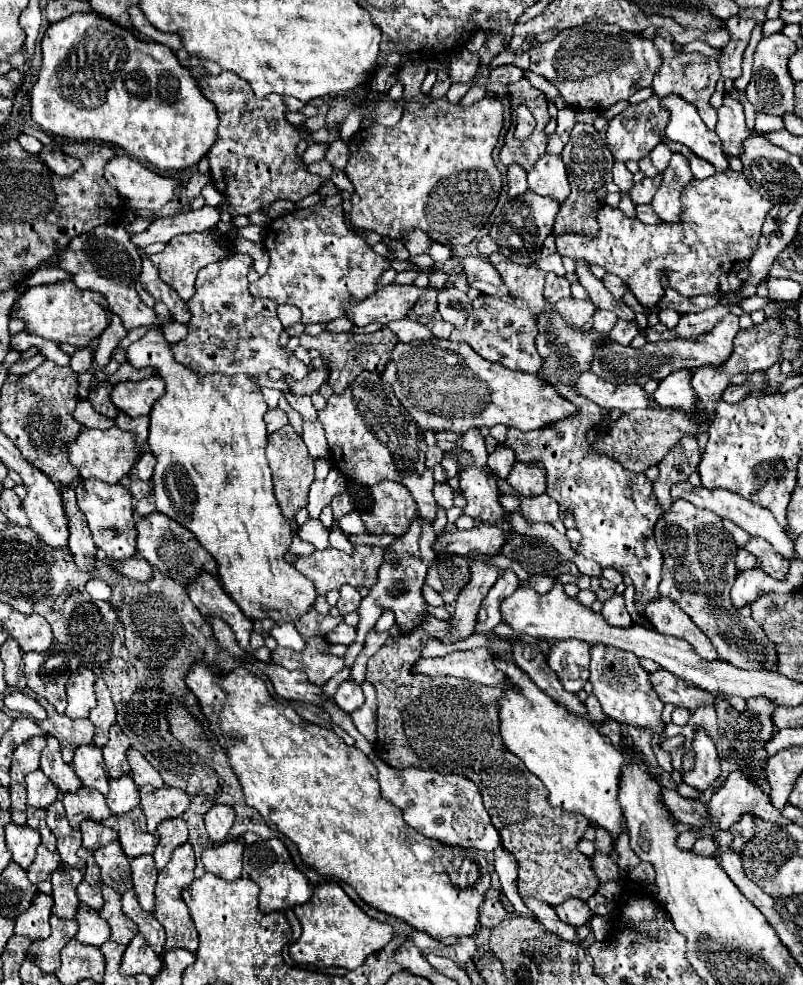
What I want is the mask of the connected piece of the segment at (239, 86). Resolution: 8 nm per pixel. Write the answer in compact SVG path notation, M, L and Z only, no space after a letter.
M222 71L220 75L206 73L198 77L198 87L204 97L216 105L220 117L218 141L206 155L212 183L224 195L222 205L216 207L218 213L228 213L234 219L238 215L262 211L278 199L296 203L320 189L322 179L312 175L296 153L298 143L308 139L310 131L286 121L288 107L280 95L258 99L248 81L236 77L232 71Z

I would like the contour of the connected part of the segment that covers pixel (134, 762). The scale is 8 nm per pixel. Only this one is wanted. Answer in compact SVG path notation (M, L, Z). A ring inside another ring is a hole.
M128 749L128 763L132 767L132 779L138 787L144 787L144 785L152 785L156 789L164 787L164 781L160 777L160 773L144 759L144 755L136 749Z

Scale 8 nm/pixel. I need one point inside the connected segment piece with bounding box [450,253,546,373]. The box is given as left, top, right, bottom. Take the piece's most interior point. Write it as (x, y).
(504, 333)

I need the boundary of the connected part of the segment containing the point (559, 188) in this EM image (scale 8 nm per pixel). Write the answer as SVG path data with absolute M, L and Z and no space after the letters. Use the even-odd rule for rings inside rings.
M560 155L540 157L532 173L528 173L528 185L530 185L530 191L542 197L552 197L562 205L570 195L570 183L566 177L562 157Z

